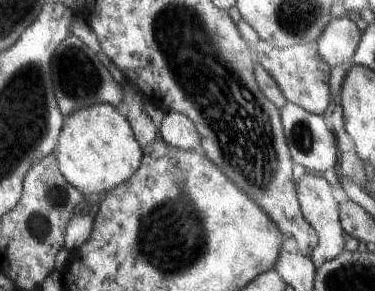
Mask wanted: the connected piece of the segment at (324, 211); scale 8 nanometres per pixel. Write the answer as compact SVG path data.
M306 172L299 180L296 190L297 200L299 202L305 221L315 230L318 242L313 250L310 259L316 268L319 268L323 262L333 260L344 250L343 230L340 226L339 205L333 197L332 184L327 181L323 174Z

